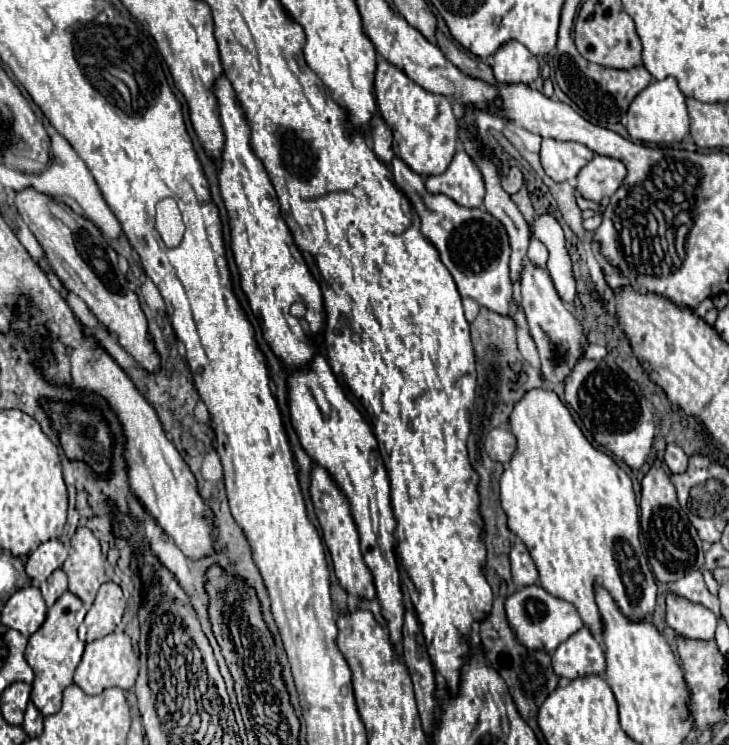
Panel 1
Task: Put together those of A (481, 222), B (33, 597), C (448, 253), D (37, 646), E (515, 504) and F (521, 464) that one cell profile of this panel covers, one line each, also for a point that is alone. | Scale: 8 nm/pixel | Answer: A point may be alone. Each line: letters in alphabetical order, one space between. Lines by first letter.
A C
B
D
E F

